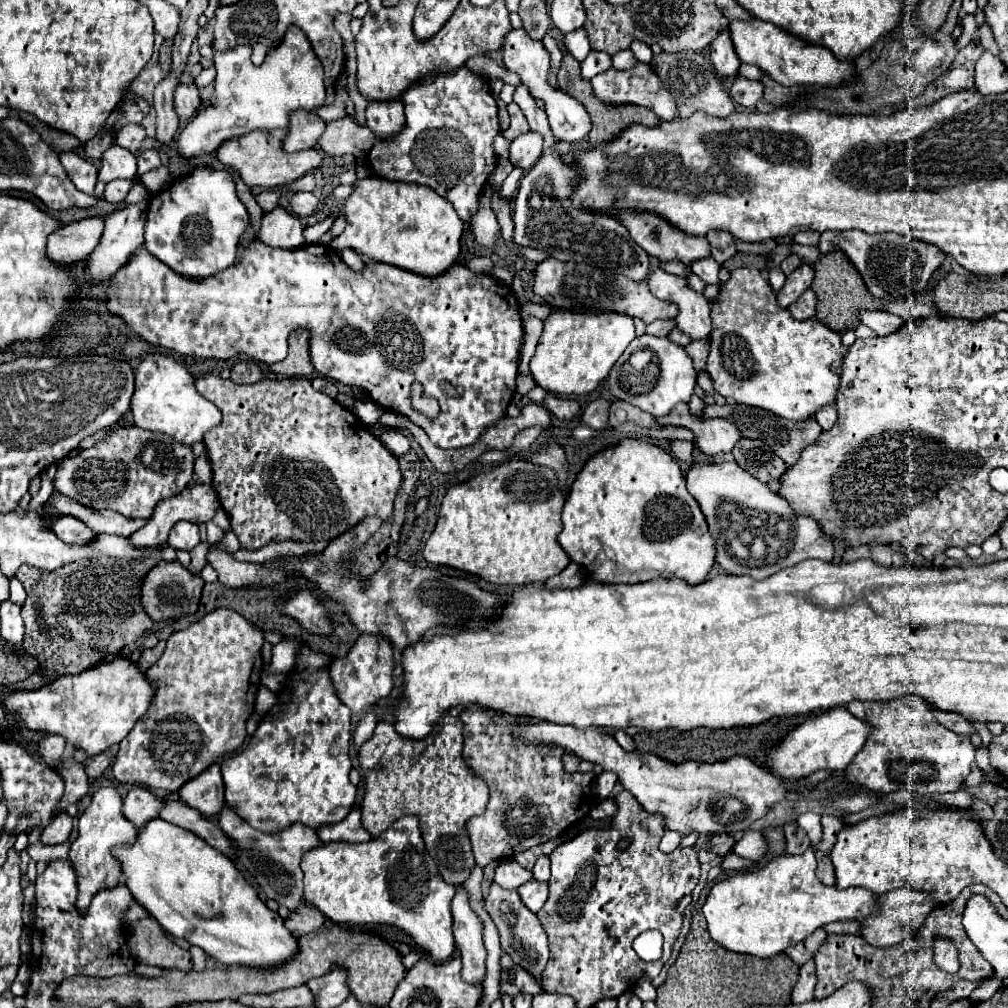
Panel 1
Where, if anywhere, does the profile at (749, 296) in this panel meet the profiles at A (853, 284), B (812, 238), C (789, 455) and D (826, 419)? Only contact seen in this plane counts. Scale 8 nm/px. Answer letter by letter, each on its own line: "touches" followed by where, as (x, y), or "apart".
A: touches (826, 326)
B: apart
C: touches (773, 412)
D: touches (822, 405)

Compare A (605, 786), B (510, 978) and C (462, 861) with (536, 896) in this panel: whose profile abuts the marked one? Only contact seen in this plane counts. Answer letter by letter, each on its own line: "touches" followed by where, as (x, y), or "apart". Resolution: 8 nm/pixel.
A: apart
B: apart
C: apart

